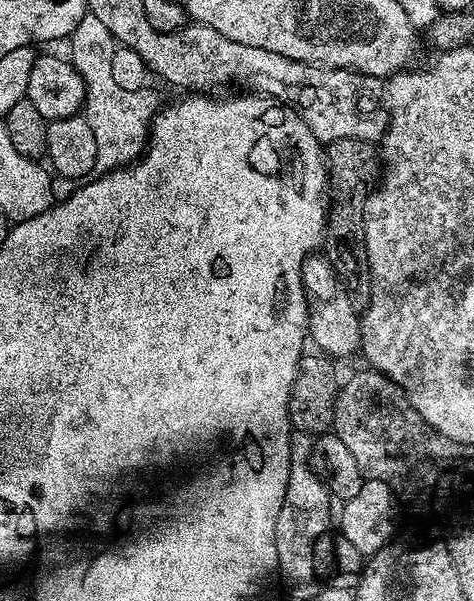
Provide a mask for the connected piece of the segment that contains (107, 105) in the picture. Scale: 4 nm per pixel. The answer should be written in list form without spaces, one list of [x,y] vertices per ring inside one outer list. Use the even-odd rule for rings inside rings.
[[[77,35],[68,38],[67,57],[74,71],[81,74],[81,78],[85,80],[83,116],[95,135],[98,156],[96,172],[110,173],[112,169],[132,165],[144,153],[149,139],[149,126],[153,124],[153,114],[157,112],[159,102],[149,89],[124,89],[113,78],[107,62],[101,61],[97,65],[96,43],[89,41],[84,45],[79,38]]]

